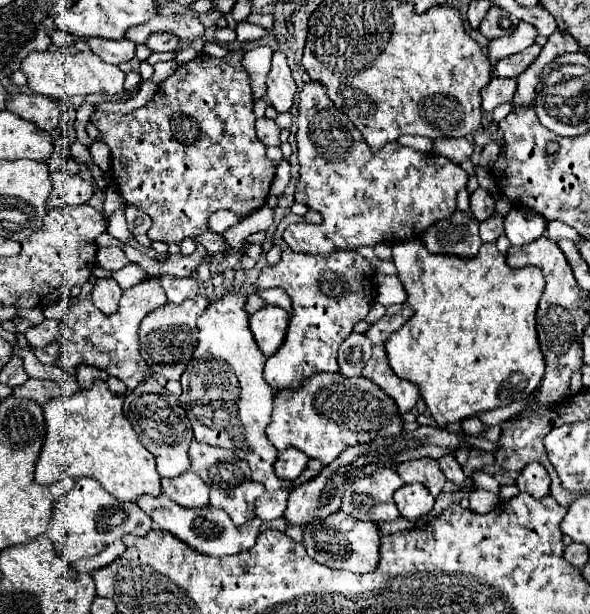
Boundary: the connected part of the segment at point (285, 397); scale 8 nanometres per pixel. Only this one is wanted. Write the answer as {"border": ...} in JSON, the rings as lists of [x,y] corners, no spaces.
{"border":[[[316,372],[296,390],[282,388],[274,396],[272,422],[266,428],[268,440],[276,450],[288,446],[300,448],[308,458],[318,458],[330,464],[346,446],[370,442],[380,436],[398,436],[404,430],[404,420],[394,400],[368,378],[344,378],[340,374]]]}

